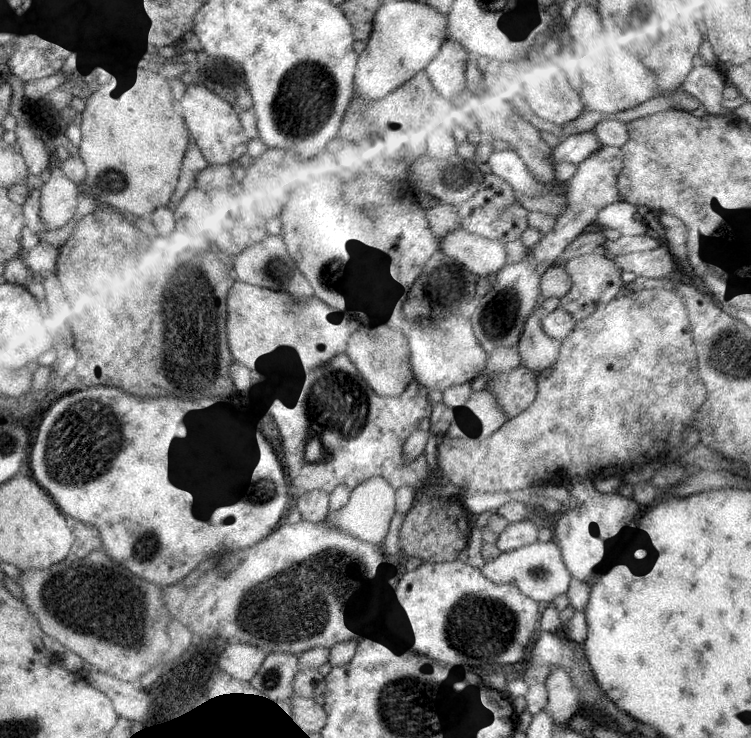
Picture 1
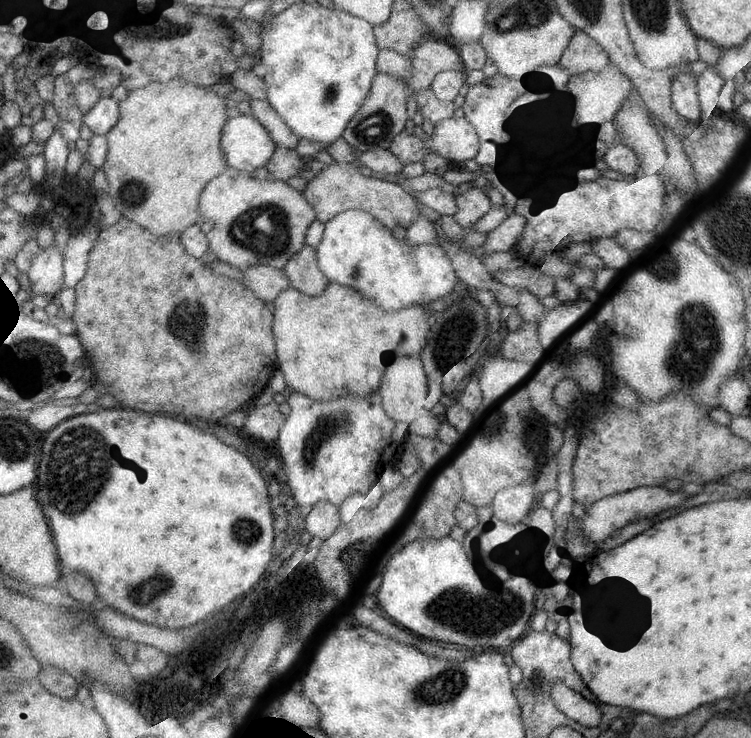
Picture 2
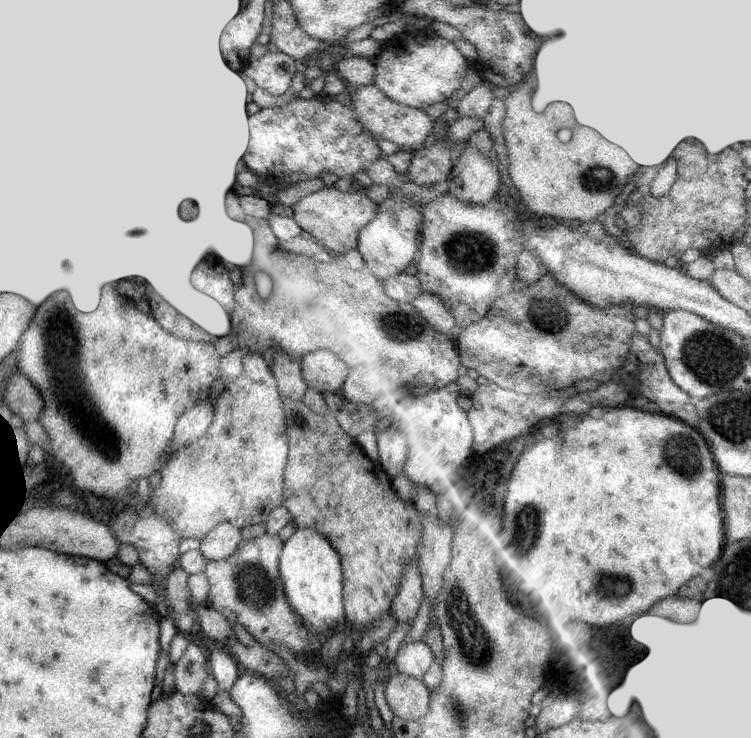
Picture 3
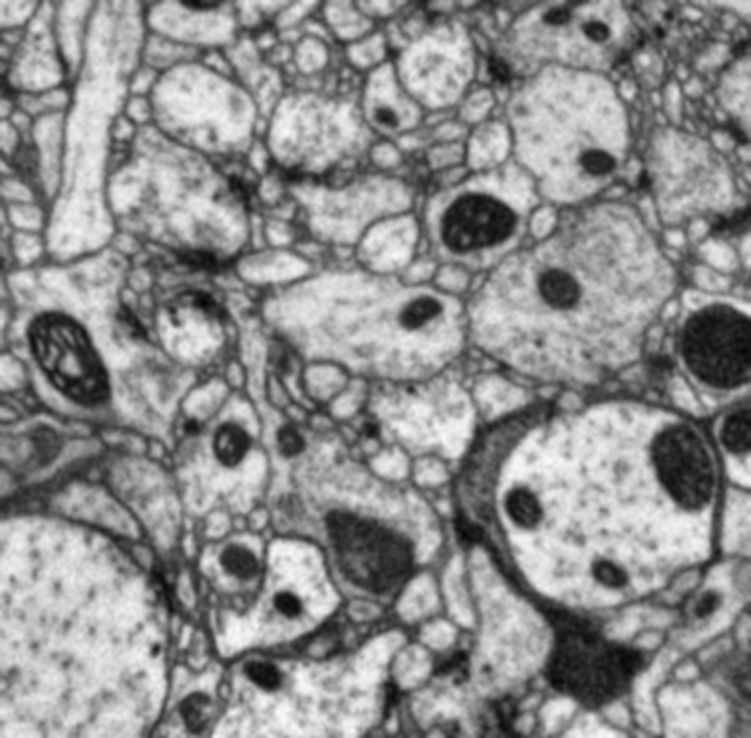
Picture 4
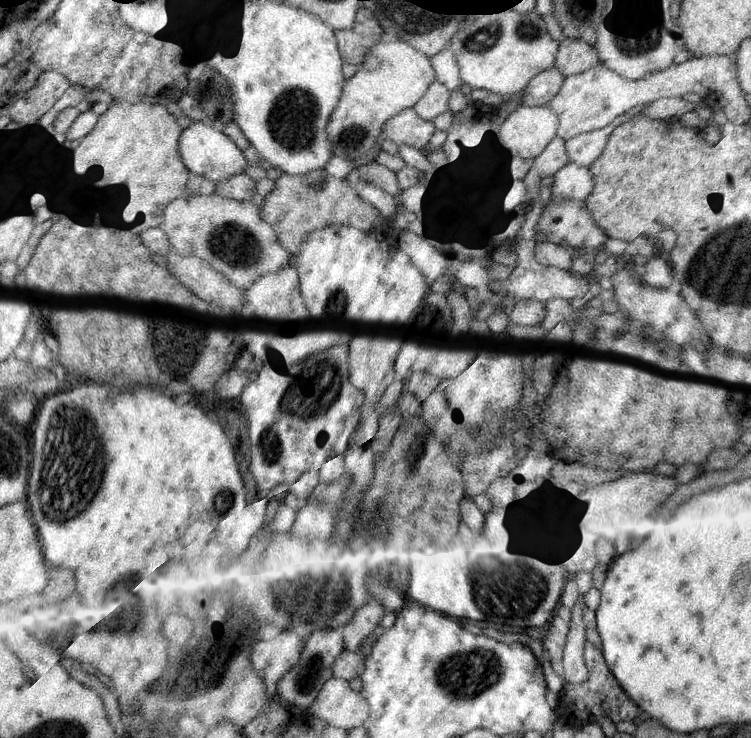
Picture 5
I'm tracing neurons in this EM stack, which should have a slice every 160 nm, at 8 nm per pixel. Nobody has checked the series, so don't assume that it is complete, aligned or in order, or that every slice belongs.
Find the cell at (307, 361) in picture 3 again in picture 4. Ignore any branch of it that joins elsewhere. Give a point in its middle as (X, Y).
(323, 381)

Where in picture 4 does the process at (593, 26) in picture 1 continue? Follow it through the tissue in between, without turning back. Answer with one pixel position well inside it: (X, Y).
(161, 53)

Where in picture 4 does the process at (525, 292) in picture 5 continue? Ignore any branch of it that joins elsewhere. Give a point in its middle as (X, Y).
(279, 267)

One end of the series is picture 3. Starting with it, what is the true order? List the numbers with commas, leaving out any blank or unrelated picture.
3, 4, 2, 5, 1

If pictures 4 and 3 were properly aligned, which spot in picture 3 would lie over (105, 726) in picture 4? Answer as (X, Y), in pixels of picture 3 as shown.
(84, 724)

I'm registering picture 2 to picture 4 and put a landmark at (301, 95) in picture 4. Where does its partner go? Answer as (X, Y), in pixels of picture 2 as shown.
(458, 117)

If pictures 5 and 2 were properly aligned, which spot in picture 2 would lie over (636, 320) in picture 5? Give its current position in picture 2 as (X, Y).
(644, 287)

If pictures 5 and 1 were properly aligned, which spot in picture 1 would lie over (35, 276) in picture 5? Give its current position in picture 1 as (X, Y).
(80, 268)

